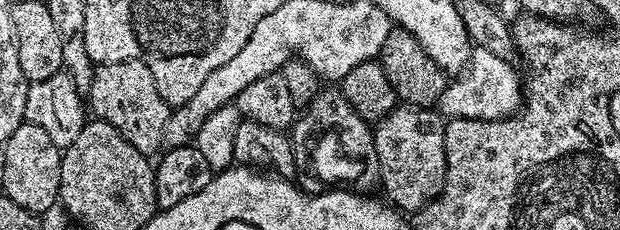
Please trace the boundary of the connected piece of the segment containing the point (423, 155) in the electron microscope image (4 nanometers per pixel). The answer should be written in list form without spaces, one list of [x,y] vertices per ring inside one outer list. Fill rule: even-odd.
[[[399,105],[373,128],[381,190],[386,190],[385,198],[395,208],[406,213],[418,211],[435,199],[444,183],[446,123],[441,114],[434,113],[430,109]]]

